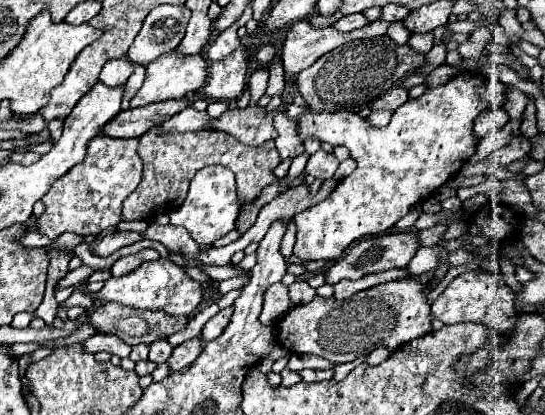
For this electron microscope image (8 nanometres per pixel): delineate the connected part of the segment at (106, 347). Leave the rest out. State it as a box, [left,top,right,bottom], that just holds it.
[83,333,131,359]

